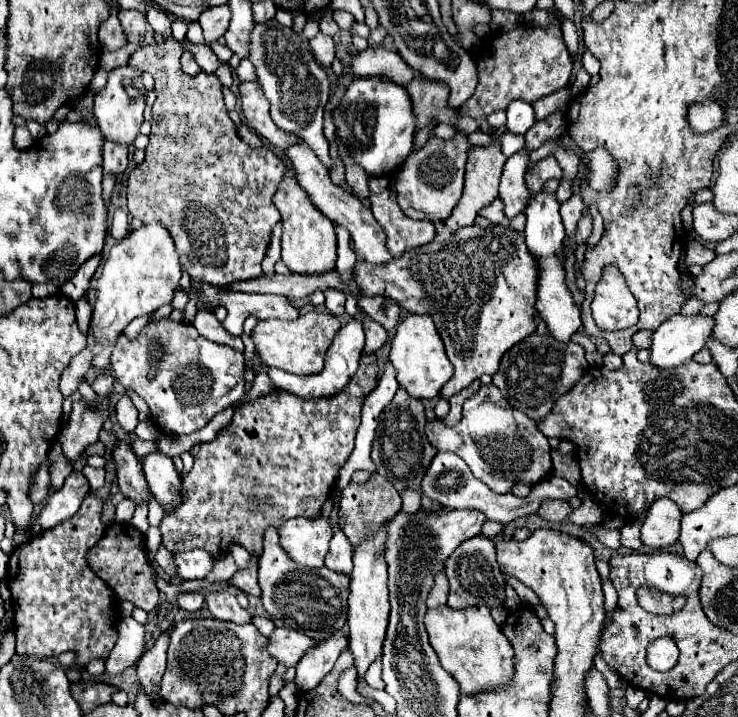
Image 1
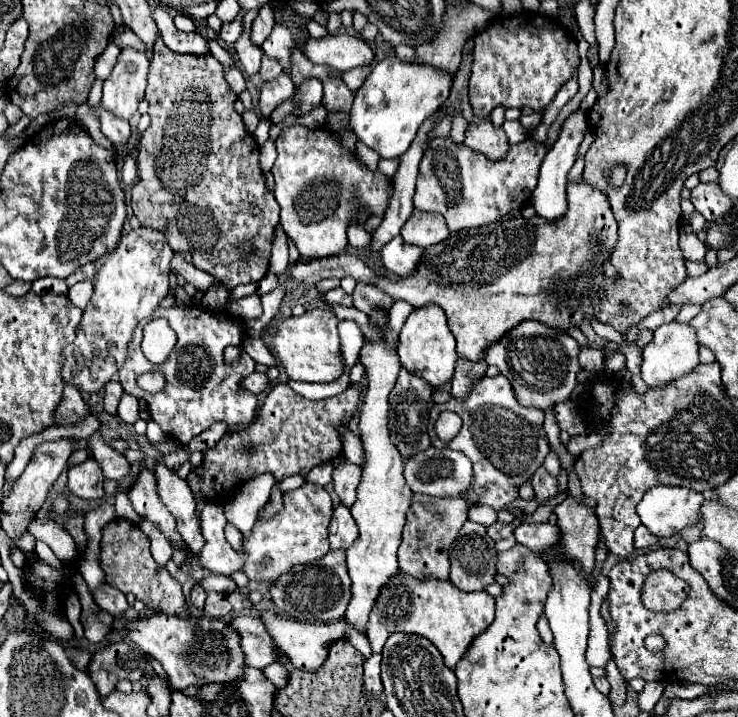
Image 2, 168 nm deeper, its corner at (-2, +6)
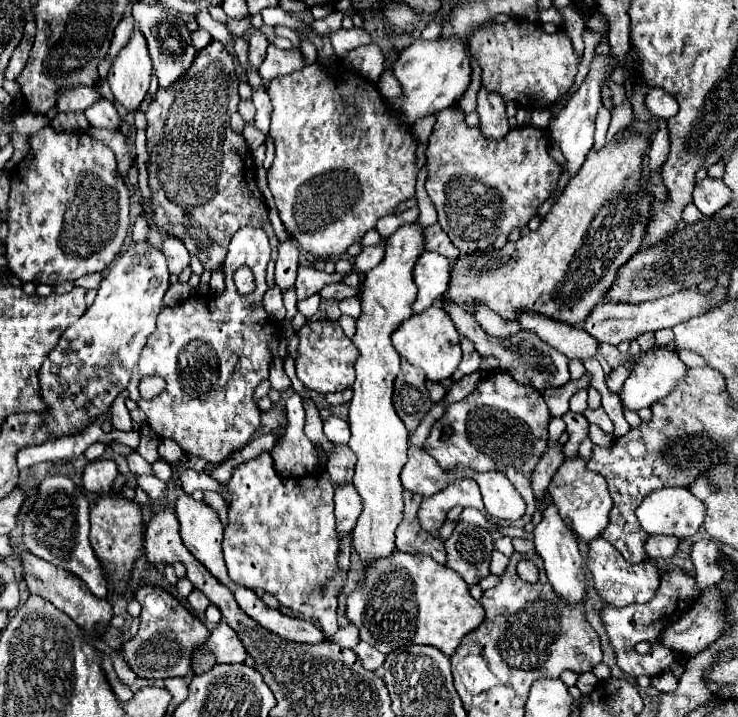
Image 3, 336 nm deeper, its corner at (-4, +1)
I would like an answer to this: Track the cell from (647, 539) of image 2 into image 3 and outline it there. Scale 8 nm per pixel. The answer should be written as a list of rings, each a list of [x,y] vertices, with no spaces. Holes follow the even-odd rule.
[[[649,536],[645,544],[645,552],[649,558],[671,558],[677,552],[677,538],[671,536]]]

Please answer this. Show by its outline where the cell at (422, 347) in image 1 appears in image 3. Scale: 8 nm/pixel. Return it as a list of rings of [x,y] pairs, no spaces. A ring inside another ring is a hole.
[[[433,304],[431,308],[413,314],[409,320],[399,324],[399,328],[391,334],[395,350],[407,358],[413,366],[419,366],[425,370],[427,378],[433,382],[441,382],[453,376],[461,362],[461,348],[459,348],[459,332],[447,312],[443,312],[441,306]]]

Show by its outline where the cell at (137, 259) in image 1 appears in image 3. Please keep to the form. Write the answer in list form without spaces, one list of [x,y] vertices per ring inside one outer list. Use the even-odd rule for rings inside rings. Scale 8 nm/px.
[[[149,242],[129,246],[125,254],[121,254],[115,260],[115,264],[105,272],[95,302],[71,328],[67,328],[67,332],[63,332],[57,348],[51,350],[51,354],[39,368],[39,388],[43,394],[43,402],[47,404],[47,410],[43,412],[45,416],[43,426],[47,428],[49,440],[81,434],[101,414],[109,412],[111,402],[117,398],[119,392],[127,388],[131,370],[139,362],[141,350],[147,344],[151,332],[155,330],[155,318],[161,312],[161,300],[167,288],[169,288],[167,260],[163,252],[153,248]]]

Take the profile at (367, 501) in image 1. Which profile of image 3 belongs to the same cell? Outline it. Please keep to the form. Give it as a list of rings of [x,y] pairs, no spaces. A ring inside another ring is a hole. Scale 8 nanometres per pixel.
[[[337,444],[333,452],[329,454],[327,462],[327,474],[333,484],[351,482],[353,480],[353,466],[355,466],[355,454],[347,444]]]

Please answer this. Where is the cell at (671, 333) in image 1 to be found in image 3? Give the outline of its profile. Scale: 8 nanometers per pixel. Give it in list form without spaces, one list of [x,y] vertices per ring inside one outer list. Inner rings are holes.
[[[649,350],[643,354],[641,364],[637,364],[631,376],[619,390],[621,406],[627,410],[641,410],[653,402],[665,398],[673,386],[683,380],[687,366],[679,360],[677,352],[669,350]]]

